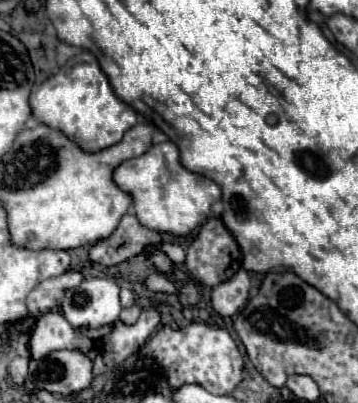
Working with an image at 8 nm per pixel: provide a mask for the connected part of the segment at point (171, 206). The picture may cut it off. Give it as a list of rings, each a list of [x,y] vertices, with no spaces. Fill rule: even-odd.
[[[174,142],[154,144],[146,154],[122,162],[114,170],[114,182],[132,194],[134,210],[142,226],[174,236],[186,236],[204,224],[212,214],[212,204],[222,198],[222,188],[214,180],[182,166],[180,150]]]

